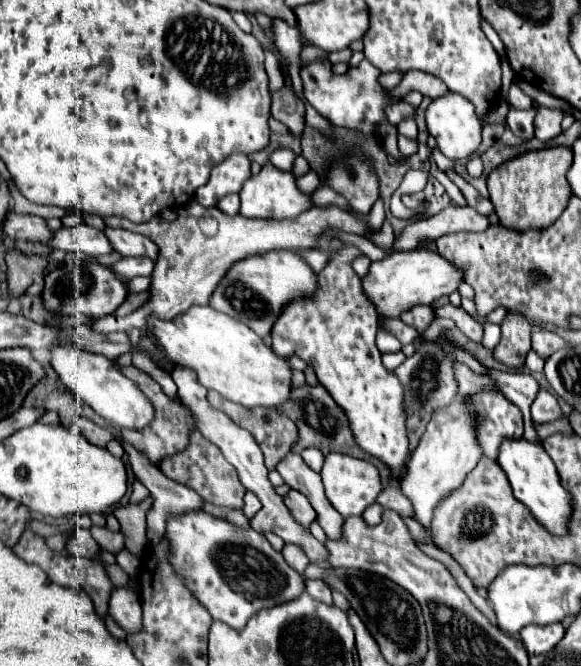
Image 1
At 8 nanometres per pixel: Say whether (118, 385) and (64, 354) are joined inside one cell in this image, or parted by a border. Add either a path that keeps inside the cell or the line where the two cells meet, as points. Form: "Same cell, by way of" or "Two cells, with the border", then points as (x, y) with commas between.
Same cell, by way of (101, 395)

